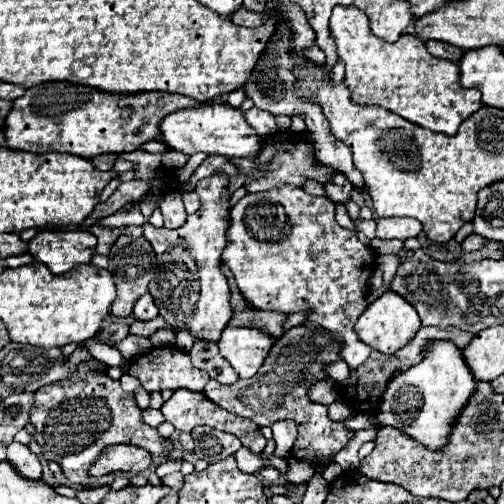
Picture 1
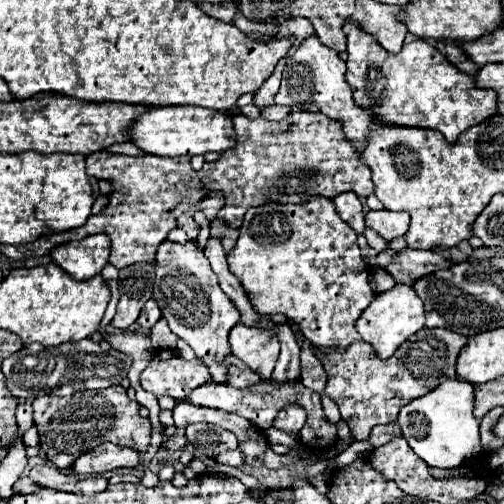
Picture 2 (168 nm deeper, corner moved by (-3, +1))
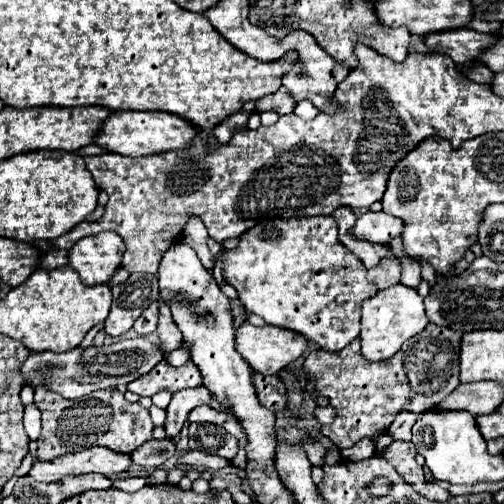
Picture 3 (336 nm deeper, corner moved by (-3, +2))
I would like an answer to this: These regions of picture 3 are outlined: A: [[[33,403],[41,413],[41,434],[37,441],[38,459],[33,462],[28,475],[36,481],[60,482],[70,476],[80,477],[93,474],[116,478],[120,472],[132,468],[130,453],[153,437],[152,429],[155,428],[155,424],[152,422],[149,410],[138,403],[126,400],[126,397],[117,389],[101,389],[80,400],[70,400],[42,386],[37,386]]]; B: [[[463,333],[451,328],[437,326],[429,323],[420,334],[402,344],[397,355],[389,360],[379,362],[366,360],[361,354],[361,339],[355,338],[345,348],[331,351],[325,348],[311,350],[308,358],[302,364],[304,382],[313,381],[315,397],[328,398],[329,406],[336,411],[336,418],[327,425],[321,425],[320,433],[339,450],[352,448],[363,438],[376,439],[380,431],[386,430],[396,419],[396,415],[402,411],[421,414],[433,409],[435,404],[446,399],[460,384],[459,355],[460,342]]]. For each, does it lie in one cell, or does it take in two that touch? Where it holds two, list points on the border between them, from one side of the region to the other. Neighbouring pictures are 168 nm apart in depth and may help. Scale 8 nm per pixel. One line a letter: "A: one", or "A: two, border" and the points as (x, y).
A: two, border (128, 455), (109, 447), (93, 445), (69, 451), (54, 459), (38, 459)
B: one

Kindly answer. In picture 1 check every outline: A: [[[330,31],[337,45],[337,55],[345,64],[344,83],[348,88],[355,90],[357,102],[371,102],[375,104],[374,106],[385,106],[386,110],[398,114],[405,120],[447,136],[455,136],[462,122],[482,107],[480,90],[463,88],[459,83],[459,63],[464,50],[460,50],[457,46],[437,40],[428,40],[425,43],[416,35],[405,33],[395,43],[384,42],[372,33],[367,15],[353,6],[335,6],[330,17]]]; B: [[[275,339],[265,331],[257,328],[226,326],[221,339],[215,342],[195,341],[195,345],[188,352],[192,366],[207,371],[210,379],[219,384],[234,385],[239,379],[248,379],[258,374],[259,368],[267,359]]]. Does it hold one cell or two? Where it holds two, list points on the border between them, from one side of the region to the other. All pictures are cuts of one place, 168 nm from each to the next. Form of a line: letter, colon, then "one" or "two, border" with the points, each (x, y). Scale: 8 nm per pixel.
A: two, border (426, 43), (426, 48), (436, 57), (442, 57), (458, 64)
B: two, border (216, 343), (220, 354), (240, 378)

